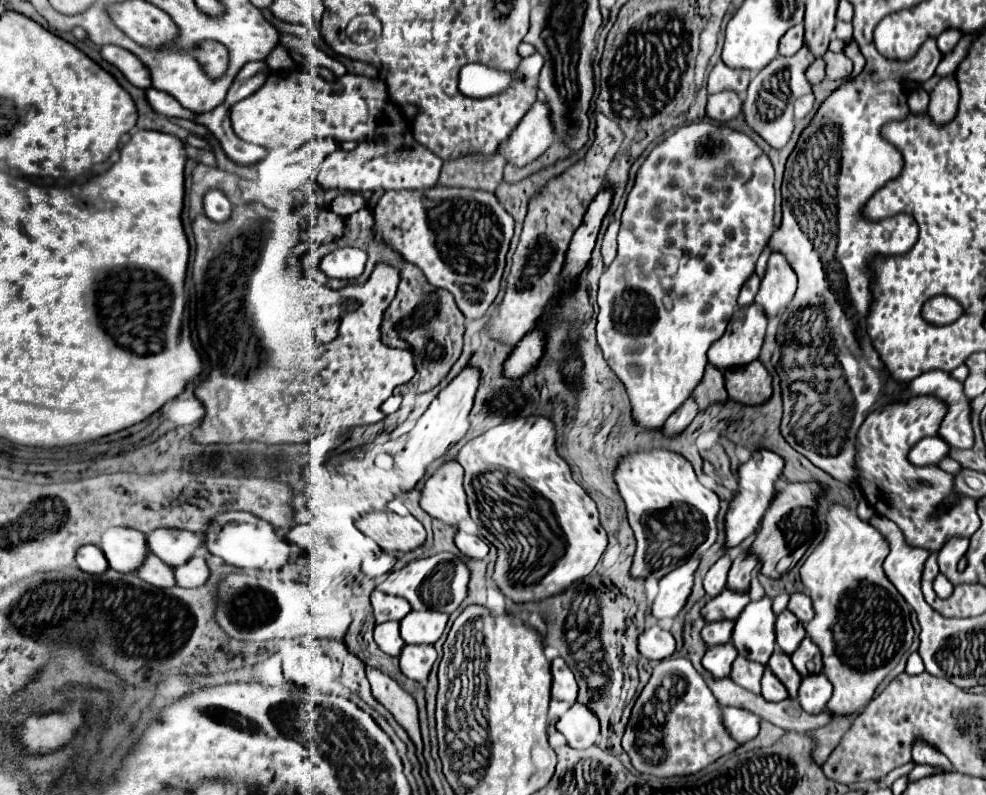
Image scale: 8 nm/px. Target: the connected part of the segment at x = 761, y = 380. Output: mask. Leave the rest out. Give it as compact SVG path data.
M755 360L745 368L729 370L725 388L731 400L739 400L749 406L759 406L759 404L767 404L773 394L771 380L773 378L767 372L767 368L759 360Z

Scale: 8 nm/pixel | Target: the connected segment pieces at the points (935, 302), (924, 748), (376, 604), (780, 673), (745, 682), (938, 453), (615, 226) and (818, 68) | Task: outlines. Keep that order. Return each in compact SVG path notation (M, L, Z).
M938 295L924 304L921 314L927 322L943 326L955 322L963 312L959 302L953 302L953 298L947 298L945 295Z
M923 740L915 742L915 746L913 746L913 760L915 760L915 764L937 766L937 768L943 768L945 772L953 770L953 766L949 764L949 758L943 756L941 752L937 752L935 748L927 746L927 742L923 742Z
M379 590L371 592L371 608L377 624L387 620L401 620L411 610L407 600L401 600L397 596L385 596Z
M775 648L775 652L773 652L773 656L769 658L767 666L769 666L769 670L785 684L785 688L789 690L789 696L791 696L791 698L797 698L797 688L799 688L799 684L801 684L801 674L793 668L793 664L791 664L791 660L789 660L789 654L785 654L785 652L781 652L779 648Z
M737 656L735 662L733 662L733 668L731 668L731 674L729 678L739 684L741 688L753 692L753 694L761 694L761 676L763 676L765 668L763 664L757 664L757 662L751 662L747 660L745 656Z
M929 436L913 446L909 452L909 462L913 466L933 466L939 464L949 454L949 446L939 436Z
M613 220L605 232L605 238L603 238L603 246L601 246L601 254L603 254L603 262L605 266L609 266L613 260L615 260L615 254L617 254L617 230L619 230L619 222Z
M815 60L815 62L809 66L807 80L809 80L811 84L819 84L823 78L825 78L825 60Z

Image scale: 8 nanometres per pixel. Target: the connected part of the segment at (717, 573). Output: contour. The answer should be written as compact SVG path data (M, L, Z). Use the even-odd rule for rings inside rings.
M723 554L711 568L709 572L705 574L703 578L703 588L707 592L707 596L717 596L717 592L723 592L725 584L727 584L727 572L729 572L729 564L731 564L731 558L729 554Z

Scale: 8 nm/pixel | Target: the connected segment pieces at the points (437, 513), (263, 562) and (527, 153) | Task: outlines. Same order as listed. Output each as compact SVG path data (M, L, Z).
M451 460L443 464L421 490L421 508L435 520L447 526L457 526L469 516L465 490L463 490L461 466Z
M223 512L217 518L213 518L205 532L205 548L237 568L263 568L263 570L281 568L283 564L289 562L293 554L291 544L279 538L269 522L253 516L251 512Z
M535 102L509 138L501 142L497 154L513 166L523 168L537 160L553 140L555 136L553 128L549 128L549 110L545 108L545 102Z

